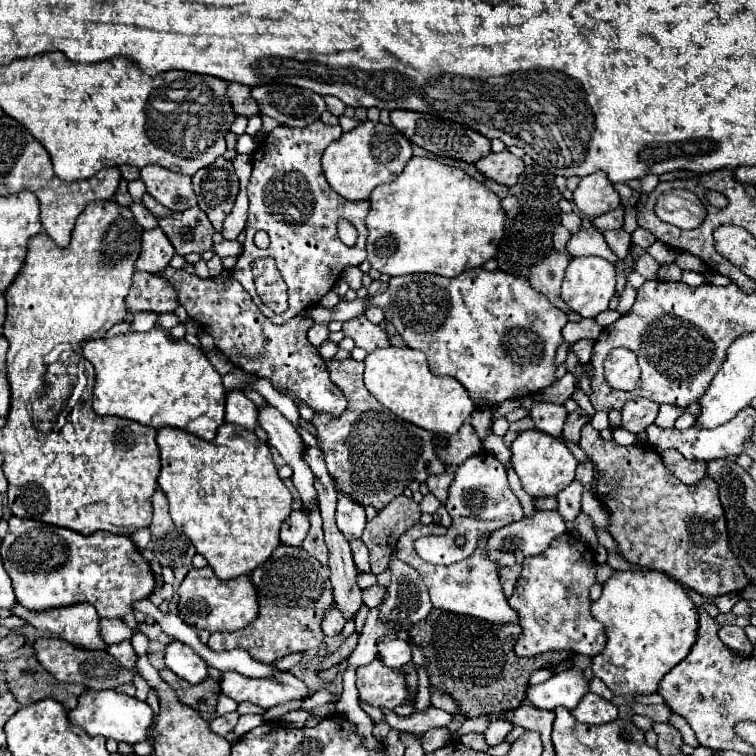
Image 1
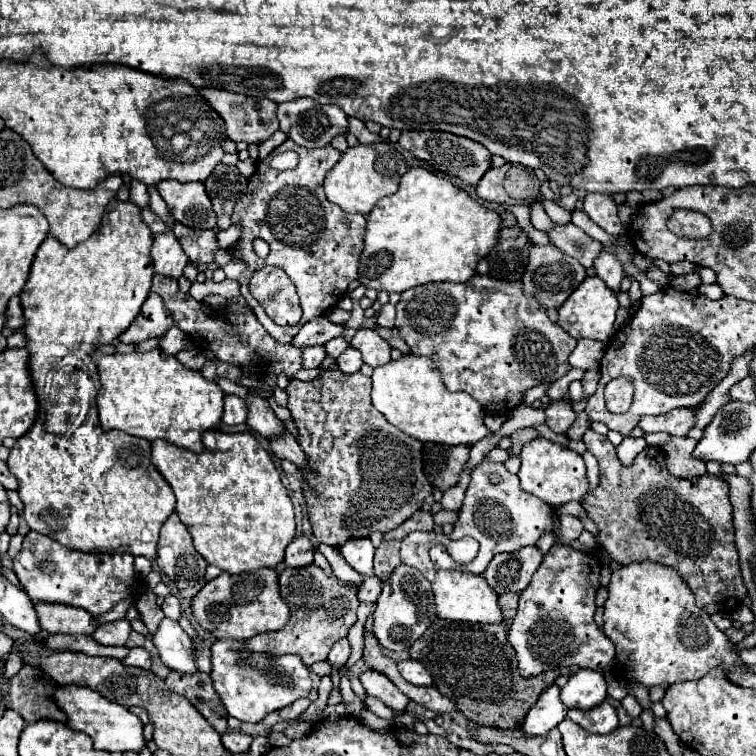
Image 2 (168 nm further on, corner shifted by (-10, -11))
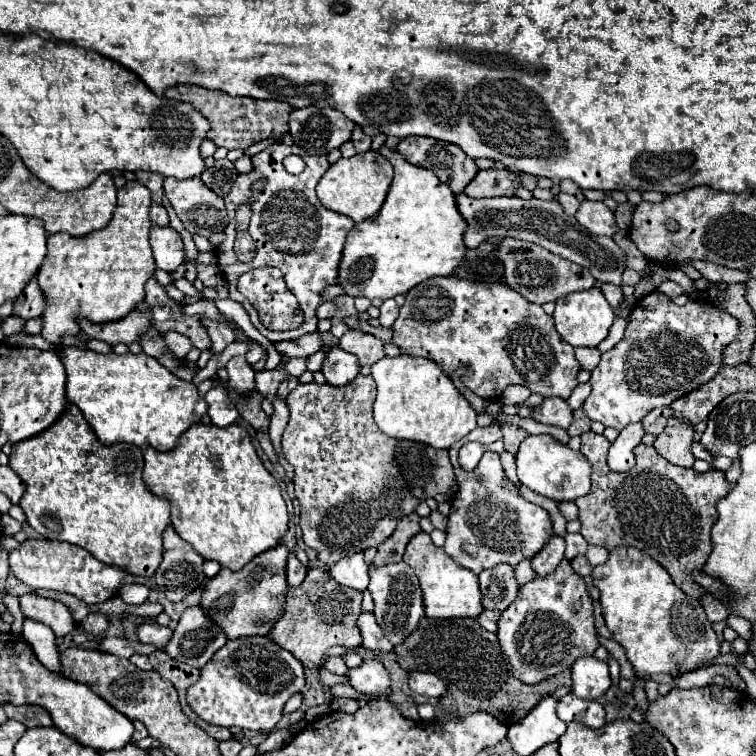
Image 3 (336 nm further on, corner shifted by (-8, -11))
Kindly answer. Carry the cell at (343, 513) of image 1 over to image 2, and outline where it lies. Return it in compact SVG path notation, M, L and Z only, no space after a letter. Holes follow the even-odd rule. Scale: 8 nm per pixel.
M348 539L346 545L340 547L342 557L346 563L356 569L358 573L372 575L372 557L374 557L374 545L370 539Z

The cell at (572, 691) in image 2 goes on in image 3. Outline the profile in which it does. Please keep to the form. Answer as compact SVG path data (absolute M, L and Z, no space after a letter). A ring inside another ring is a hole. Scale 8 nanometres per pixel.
M596 657L576 659L572 665L572 693L582 699L598 699L610 687L610 673L608 663Z

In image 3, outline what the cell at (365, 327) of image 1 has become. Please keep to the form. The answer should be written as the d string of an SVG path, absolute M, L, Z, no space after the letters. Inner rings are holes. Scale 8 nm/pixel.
M348 329L340 337L340 347L356 355L360 365L374 365L384 357L384 343L380 339L376 339L370 333L362 333L354 329Z

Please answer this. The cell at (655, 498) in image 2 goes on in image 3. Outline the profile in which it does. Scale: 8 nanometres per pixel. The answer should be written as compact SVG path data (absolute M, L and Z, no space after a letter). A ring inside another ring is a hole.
M586 431L582 435L580 453L592 465L592 489L588 495L578 497L576 505L580 509L582 537L590 545L606 547L608 551L628 545L648 553L656 559L672 577L672 581L694 599L704 595L704 589L698 587L692 579L694 571L702 571L706 563L712 541L710 529L716 521L716 503L730 493L730 483L724 477L724 471L710 469L698 473L694 469L684 469L668 463L656 453L650 445L638 445L634 449L636 465L632 471L614 473L606 463L610 441L604 435Z

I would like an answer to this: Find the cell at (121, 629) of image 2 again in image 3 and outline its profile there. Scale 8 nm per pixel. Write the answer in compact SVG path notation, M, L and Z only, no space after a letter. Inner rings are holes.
M88 613L88 615L80 621L80 625L84 627L84 631L94 633L94 635L100 635L100 633L108 627L108 619L106 619L106 615L102 615L102 613Z

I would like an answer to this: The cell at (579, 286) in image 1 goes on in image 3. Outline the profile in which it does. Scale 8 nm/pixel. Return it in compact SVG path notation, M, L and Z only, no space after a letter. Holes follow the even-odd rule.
M592 287L588 291L578 291L572 295L564 295L556 301L556 331L560 333L560 339L570 343L572 347L596 347L602 339L606 339L616 315L608 301L604 299L602 291L598 287Z

